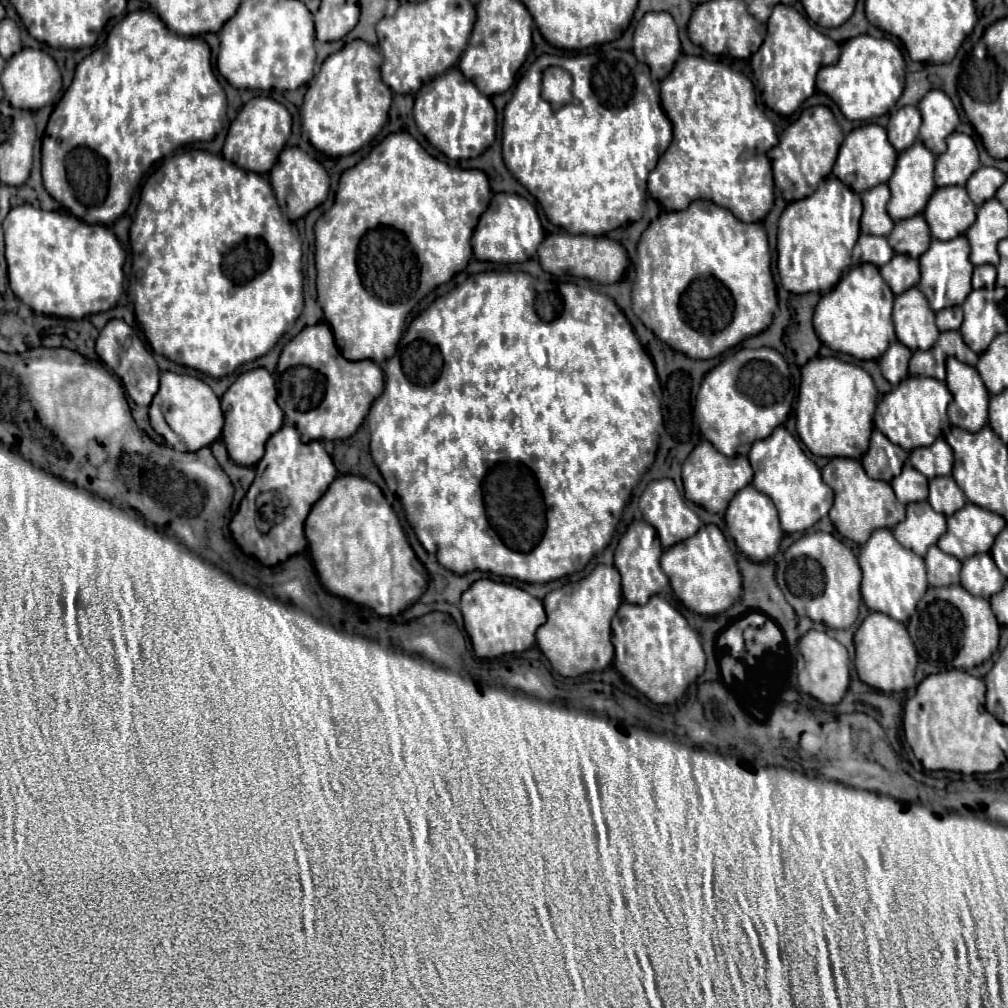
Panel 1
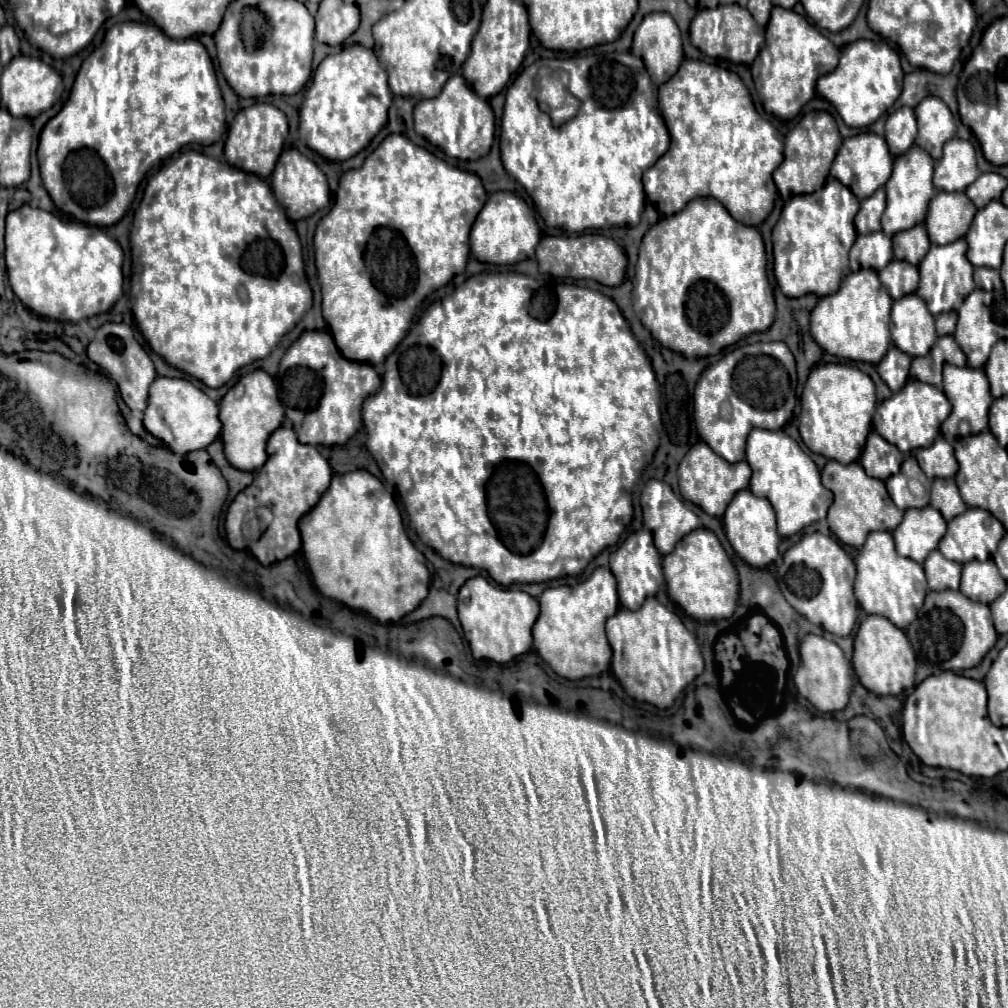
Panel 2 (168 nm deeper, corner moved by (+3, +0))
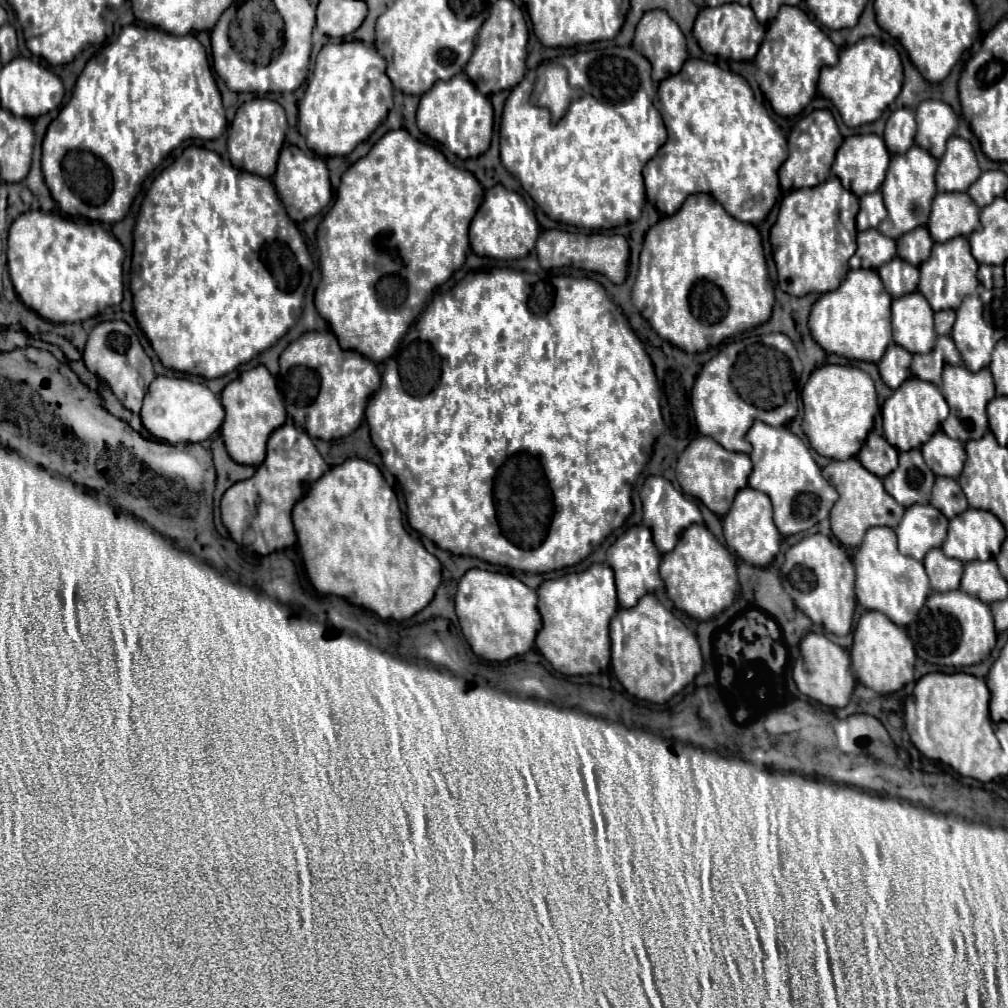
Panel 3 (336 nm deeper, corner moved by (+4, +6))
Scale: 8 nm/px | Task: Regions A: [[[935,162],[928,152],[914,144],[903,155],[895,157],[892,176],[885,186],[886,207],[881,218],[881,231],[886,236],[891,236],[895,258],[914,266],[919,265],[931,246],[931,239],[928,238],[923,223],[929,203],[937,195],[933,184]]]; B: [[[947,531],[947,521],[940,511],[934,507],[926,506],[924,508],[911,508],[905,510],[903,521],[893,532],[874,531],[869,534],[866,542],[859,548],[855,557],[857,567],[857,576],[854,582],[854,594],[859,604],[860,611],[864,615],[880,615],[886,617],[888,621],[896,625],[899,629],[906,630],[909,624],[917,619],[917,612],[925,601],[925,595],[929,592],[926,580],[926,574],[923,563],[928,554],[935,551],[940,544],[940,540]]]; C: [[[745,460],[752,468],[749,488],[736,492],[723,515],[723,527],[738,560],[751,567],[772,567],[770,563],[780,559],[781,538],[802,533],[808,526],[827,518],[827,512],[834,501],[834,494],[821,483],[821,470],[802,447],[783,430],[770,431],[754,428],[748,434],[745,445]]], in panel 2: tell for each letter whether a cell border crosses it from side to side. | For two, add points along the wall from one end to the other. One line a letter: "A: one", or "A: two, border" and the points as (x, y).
A: two, border (922, 224), (917, 223), (914, 226), (906, 227), (891, 236)
B: two, border (891, 532), (895, 550), (901, 556), (912, 558), (922, 564)
C: two, border (749, 487), (753, 494), (764, 497), (771, 505), (776, 517), (776, 529), (781, 537)

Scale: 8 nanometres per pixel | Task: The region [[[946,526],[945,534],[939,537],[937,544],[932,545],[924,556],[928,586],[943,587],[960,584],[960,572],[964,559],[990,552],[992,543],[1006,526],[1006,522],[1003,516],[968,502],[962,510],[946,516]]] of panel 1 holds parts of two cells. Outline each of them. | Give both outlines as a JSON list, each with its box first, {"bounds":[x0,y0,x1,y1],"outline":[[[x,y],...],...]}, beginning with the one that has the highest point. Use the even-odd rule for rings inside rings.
[{"bounds":[936,502,1006,562],"outline":[[[968,502],[962,510],[956,511],[954,515],[946,516],[946,526],[945,534],[939,537],[936,545],[944,553],[953,555],[963,562],[965,558],[972,555],[990,552],[992,543],[997,534],[1006,526],[1006,522],[1003,516]]]},{"bounds":[924,545,962,587],"outline":[[[932,545],[924,556],[928,586],[943,587],[960,584],[962,561]]]}]

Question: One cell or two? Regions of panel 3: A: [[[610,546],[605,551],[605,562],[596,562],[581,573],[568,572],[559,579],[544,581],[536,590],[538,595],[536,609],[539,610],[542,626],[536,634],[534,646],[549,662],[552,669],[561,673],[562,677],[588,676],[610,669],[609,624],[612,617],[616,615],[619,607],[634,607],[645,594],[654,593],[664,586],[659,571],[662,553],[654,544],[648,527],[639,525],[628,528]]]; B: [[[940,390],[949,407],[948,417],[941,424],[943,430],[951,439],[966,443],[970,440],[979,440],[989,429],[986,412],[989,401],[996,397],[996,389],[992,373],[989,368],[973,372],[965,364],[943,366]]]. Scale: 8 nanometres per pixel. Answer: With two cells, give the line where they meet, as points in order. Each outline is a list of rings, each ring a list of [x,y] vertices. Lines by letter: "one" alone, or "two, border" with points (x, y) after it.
A: two, border (605, 562), (610, 566), (613, 573), (616, 599), (619, 606)
B: one

